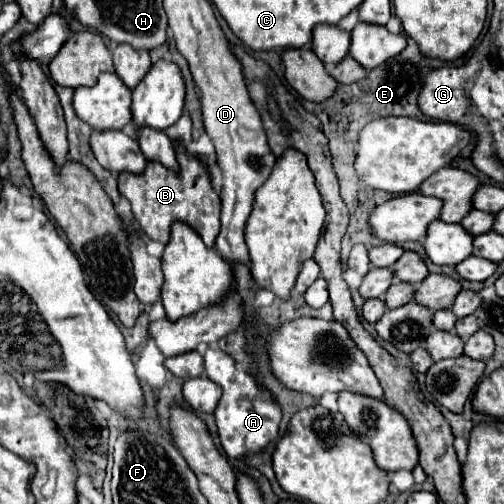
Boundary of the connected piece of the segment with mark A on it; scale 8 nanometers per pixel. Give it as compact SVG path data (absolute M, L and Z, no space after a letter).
M207 350L205 352L205 370L207 376L223 388L223 396L215 408L215 420L219 428L219 440L229 458L245 456L247 452L261 452L269 442L277 440L277 430L281 422L281 406L275 402L273 394L259 386L255 378L235 368L235 360L223 350Z

